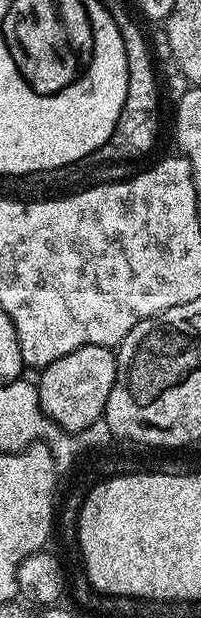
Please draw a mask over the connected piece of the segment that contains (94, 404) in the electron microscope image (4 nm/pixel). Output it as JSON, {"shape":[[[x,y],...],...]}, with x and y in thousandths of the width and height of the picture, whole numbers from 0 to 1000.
{"shape":[[[423,560],[299,576],[259,589],[204,594],[209,605],[179,613],[199,660],[229,673],[333,699],[423,699],[463,683],[522,672],[537,634],[577,621],[587,581],[542,560]]]}

